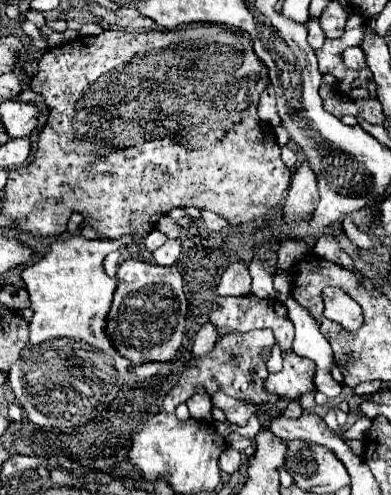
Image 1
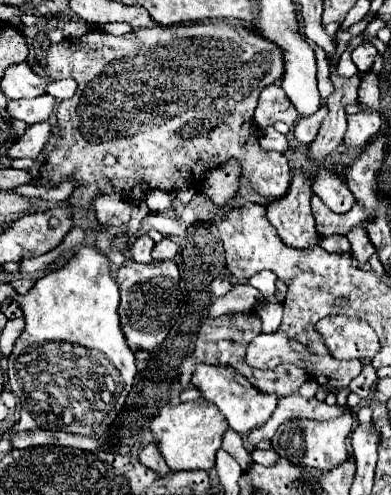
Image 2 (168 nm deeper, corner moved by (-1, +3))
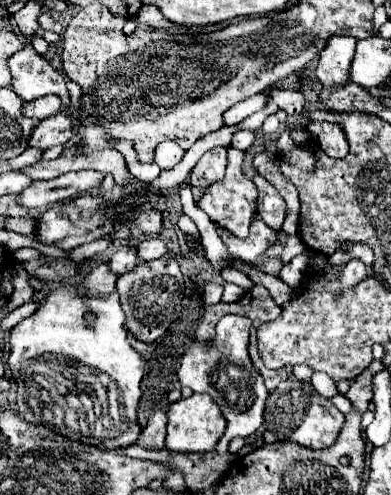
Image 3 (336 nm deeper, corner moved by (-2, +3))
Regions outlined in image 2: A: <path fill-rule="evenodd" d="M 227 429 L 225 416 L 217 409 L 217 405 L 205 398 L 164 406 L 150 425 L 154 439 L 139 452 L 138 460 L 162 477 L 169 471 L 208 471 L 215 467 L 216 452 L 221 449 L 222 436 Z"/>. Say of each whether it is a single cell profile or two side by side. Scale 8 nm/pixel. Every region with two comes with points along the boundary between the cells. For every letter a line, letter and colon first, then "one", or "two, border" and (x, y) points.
A: two, border (154, 438), (157, 443), (157, 449), (170, 470)

